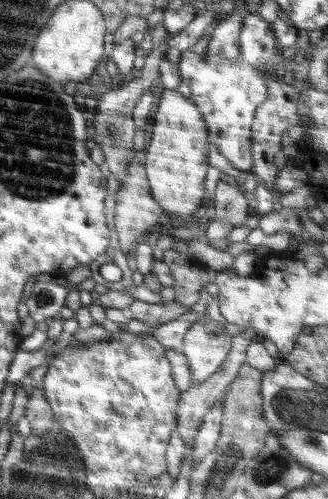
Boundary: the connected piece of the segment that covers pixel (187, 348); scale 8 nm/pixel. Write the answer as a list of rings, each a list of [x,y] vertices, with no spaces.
[[[207,317],[196,321],[185,333],[180,347],[190,366],[191,388],[217,372],[232,345],[232,336],[224,326]]]

